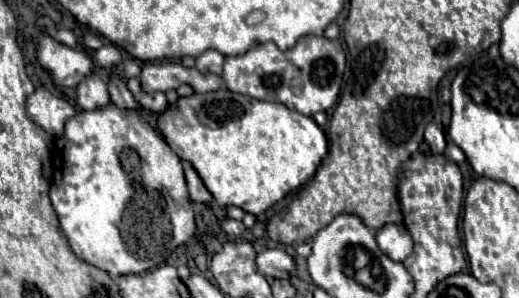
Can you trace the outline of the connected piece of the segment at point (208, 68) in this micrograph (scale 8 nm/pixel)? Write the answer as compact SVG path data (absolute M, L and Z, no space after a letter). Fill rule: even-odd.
M207 50L197 58L195 68L199 72L213 72L213 74L221 74L223 72L223 54L219 54L217 50Z

